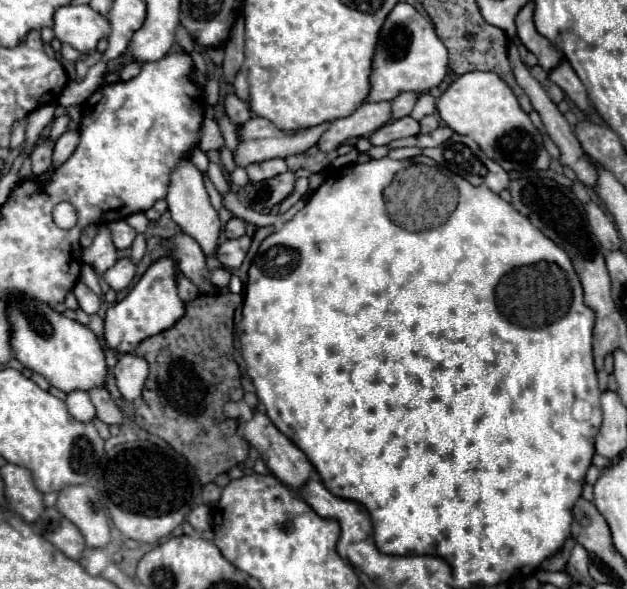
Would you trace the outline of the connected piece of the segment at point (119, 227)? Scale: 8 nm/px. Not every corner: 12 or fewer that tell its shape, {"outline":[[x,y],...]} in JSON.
{"outline":[[125,220],[107,224],[115,248],[129,248],[135,230]]}

